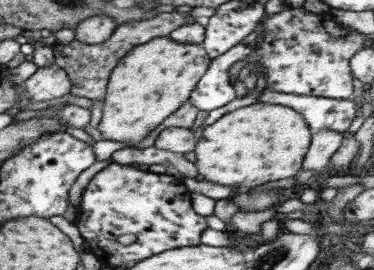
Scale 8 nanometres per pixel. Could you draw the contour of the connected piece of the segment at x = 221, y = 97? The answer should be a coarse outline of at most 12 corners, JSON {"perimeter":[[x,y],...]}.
{"perimeter":[[257,23],[241,43],[218,57],[195,84],[188,101],[209,112],[236,98],[227,70],[263,36]]}

